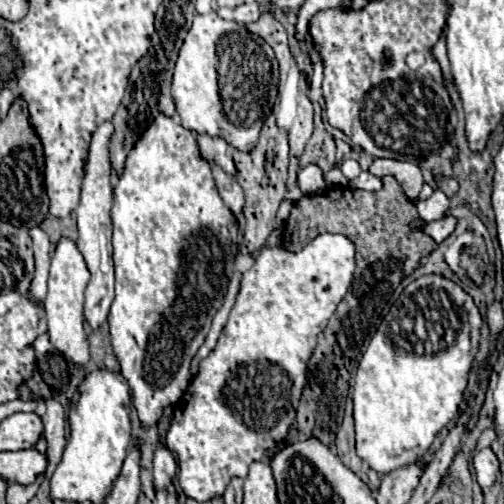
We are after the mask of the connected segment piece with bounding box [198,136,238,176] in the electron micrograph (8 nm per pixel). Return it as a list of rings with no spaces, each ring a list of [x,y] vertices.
[[[198,136],[198,146],[200,146],[200,152],[202,152],[202,158],[206,158],[208,162],[214,160],[230,176],[236,176],[238,174],[238,170],[234,166],[234,160],[232,160],[232,154],[230,154],[228,142],[224,142],[222,138]]]

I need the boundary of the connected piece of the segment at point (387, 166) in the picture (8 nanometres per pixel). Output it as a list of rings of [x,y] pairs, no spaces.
[[[376,158],[368,172],[370,174],[392,174],[398,180],[398,184],[402,186],[404,194],[412,202],[418,202],[418,194],[420,194],[420,188],[424,184],[418,160],[405,160],[403,162],[400,160]]]

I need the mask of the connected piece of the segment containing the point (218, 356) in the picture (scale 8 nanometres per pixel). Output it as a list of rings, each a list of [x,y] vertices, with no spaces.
[[[320,234],[300,252],[288,252],[282,246],[262,248],[258,252],[254,268],[242,274],[236,304],[230,310],[216,348],[200,362],[200,372],[178,400],[166,434],[166,446],[178,460],[180,488],[188,498],[206,502],[212,496],[222,496],[232,476],[246,478],[248,466],[286,438],[296,416],[306,382],[306,364],[316,346],[316,338],[348,292],[352,274],[354,244],[342,234]]]

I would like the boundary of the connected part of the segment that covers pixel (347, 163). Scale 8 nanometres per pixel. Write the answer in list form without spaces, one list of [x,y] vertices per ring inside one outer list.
[[[344,160],[344,162],[340,164],[340,170],[342,170],[342,174],[344,174],[348,180],[354,180],[354,178],[360,174],[360,166],[358,166],[356,160]]]

